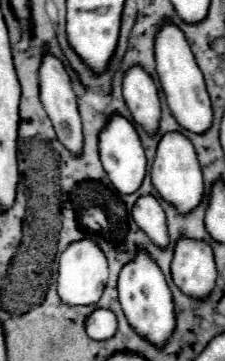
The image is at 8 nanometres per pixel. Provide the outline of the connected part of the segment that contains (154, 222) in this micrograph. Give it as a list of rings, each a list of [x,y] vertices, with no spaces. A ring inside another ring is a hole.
[[[151,194],[139,196],[131,214],[133,214],[133,220],[137,222],[137,226],[157,246],[167,246],[169,236],[167,236],[167,226],[165,226],[165,212],[155,196],[151,196]]]

